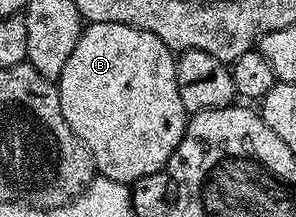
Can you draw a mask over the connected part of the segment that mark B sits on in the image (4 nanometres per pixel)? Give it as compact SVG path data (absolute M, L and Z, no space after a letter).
M126 24L85 25L58 79L62 116L86 144L95 173L131 184L158 172L184 135L186 112L178 97L177 55L158 36Z

